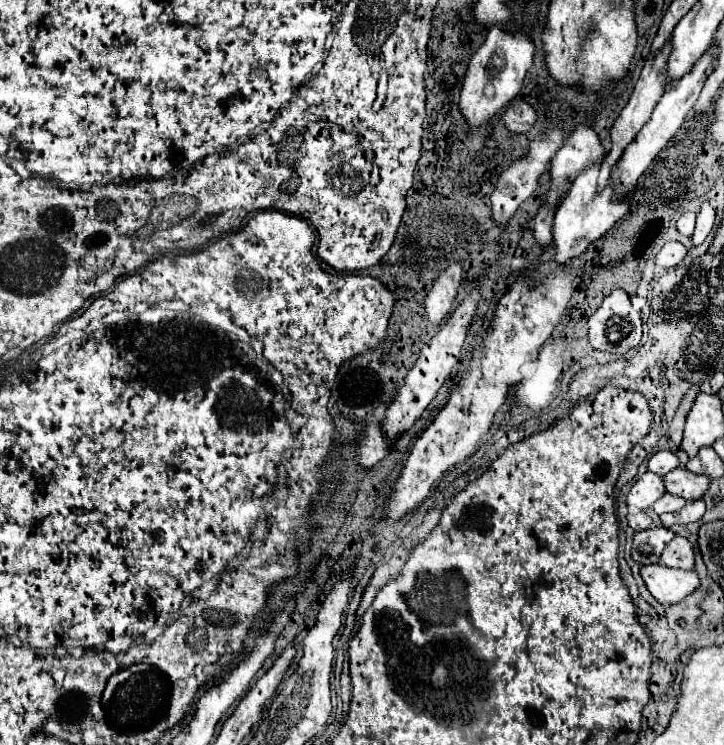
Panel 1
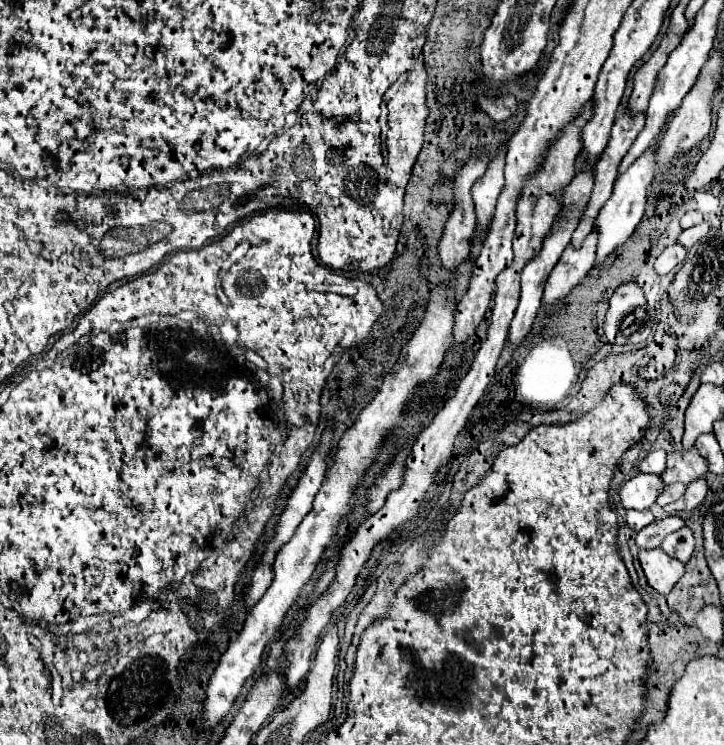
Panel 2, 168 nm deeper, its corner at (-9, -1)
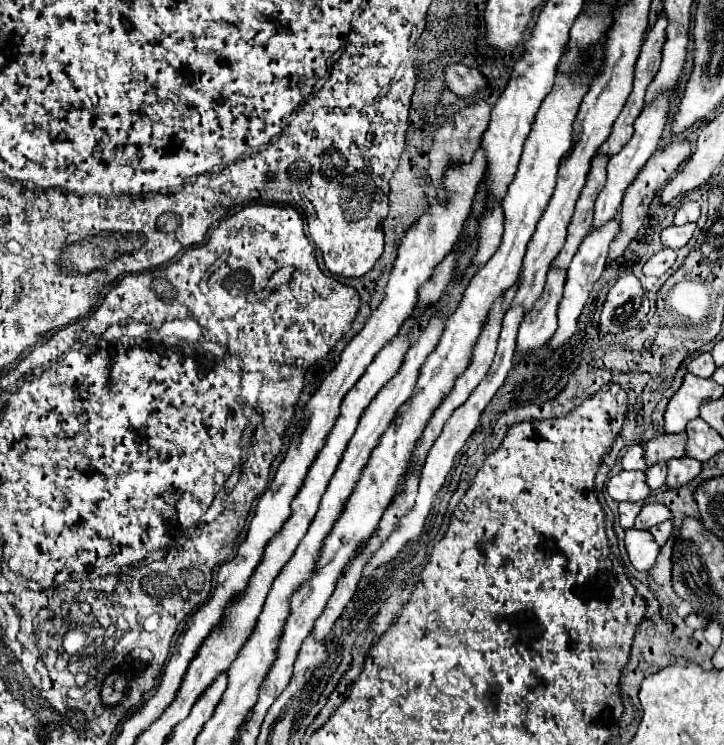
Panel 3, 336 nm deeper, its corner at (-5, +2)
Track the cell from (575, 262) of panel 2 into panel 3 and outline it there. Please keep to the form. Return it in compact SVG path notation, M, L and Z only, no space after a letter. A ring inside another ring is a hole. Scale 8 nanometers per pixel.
M552 268L546 278L542 298L536 302L534 310L526 314L518 330L518 352L522 356L528 356L530 352L542 348L556 332L556 322L558 322L556 310L562 298L564 282L566 282L566 272Z

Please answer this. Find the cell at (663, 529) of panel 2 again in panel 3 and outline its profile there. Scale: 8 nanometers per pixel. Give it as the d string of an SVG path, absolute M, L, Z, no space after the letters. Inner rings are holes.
M648 502L648 504L642 504L642 510L640 510L640 514L634 522L634 528L648 530L650 526L656 526L656 524L660 524L664 520L670 520L670 518L672 518L672 514L664 504Z

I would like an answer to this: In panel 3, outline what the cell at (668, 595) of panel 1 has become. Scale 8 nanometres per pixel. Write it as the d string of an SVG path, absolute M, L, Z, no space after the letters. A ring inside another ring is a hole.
M636 528L626 530L624 548L636 570L650 570L660 552L660 546L654 542L652 534L648 530L636 530Z

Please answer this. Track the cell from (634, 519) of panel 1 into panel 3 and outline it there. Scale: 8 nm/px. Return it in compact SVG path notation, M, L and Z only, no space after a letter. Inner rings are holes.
M620 502L620 526L622 528L632 528L634 526L634 518L638 516L640 512L640 504L634 504L634 502Z

